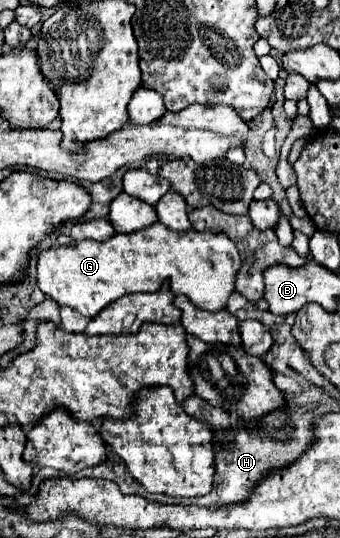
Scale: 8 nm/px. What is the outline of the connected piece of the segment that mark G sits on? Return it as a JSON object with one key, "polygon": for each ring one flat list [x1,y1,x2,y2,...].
{"polygon":[[155,222,151,228,115,234,105,242,81,240,43,250,37,264,37,284,59,306,69,306,87,318,93,318,107,304,125,294,159,290,165,278,169,278,169,286,175,294,195,294,197,308,219,312,227,308,239,270,241,256,225,232,175,232]]}

